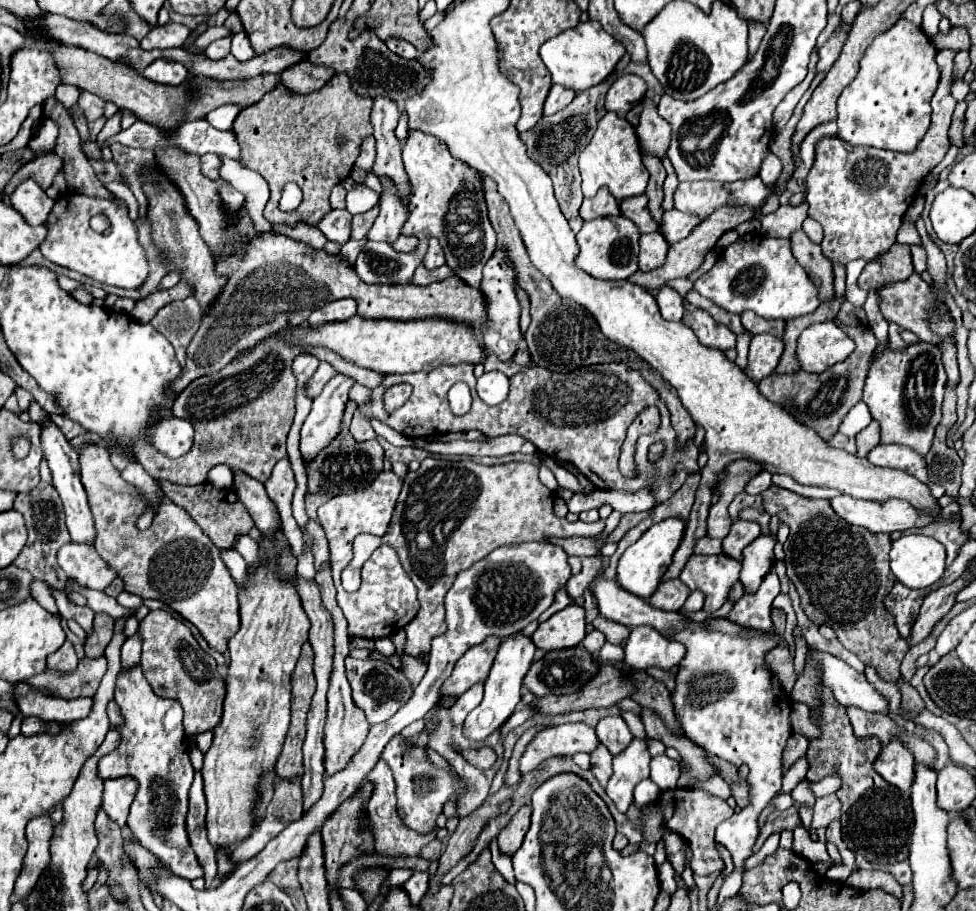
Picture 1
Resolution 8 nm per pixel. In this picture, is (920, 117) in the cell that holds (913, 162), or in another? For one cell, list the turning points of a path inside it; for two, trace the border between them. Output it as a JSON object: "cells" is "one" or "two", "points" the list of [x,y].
{"cells":"two","points":[[876,148],[909,153],[914,152],[919,147],[921,140],[923,140],[931,125],[931,100],[937,91],[939,83]]}

